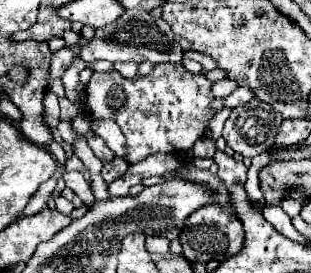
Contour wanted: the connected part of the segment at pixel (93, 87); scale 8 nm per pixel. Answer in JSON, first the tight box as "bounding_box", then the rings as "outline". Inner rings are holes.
{"bounding_box":[87,63,215,165],"outline":[[[161,63],[155,65],[149,75],[135,75],[133,79],[121,77],[119,71],[107,71],[107,73],[93,73],[87,83],[87,107],[91,111],[91,117],[97,119],[113,119],[121,133],[125,135],[125,151],[127,151],[127,163],[133,165],[137,161],[143,161],[149,155],[155,153],[183,153],[193,149],[195,141],[203,137],[211,117],[215,115],[215,109],[211,107],[215,95],[211,93],[213,83],[205,75],[189,73],[183,63]]]}

